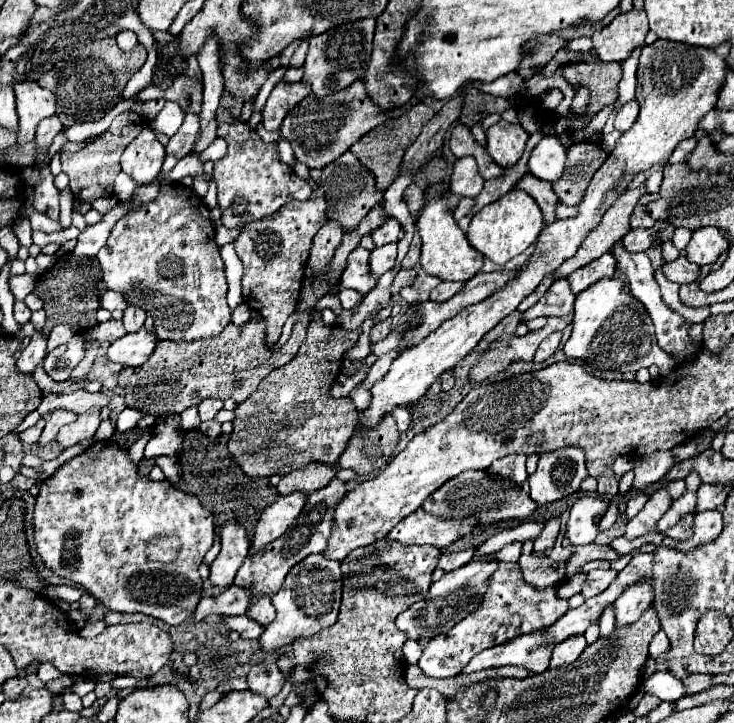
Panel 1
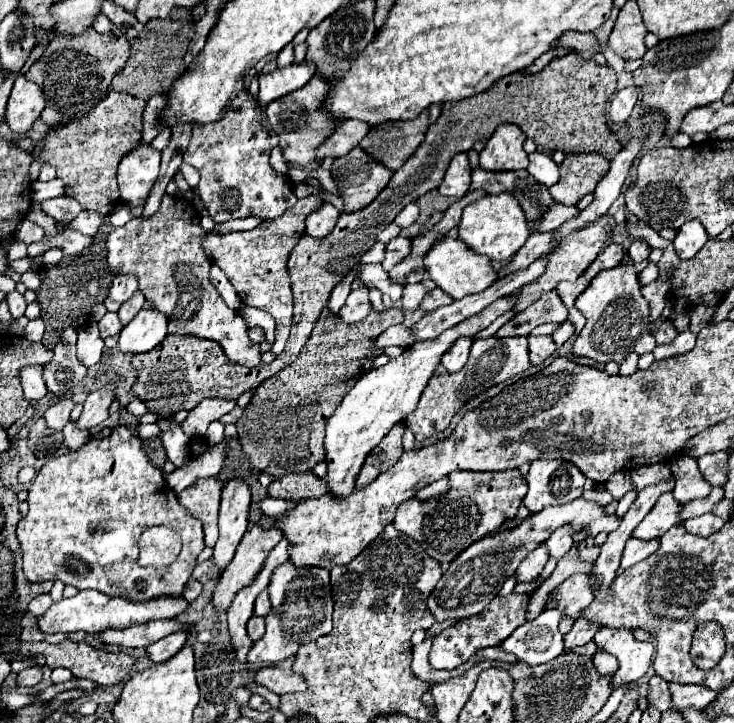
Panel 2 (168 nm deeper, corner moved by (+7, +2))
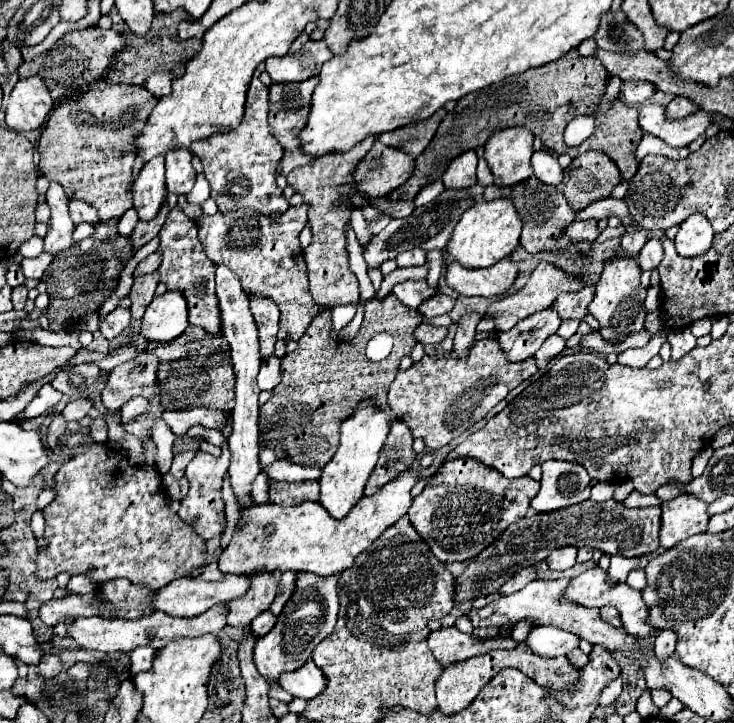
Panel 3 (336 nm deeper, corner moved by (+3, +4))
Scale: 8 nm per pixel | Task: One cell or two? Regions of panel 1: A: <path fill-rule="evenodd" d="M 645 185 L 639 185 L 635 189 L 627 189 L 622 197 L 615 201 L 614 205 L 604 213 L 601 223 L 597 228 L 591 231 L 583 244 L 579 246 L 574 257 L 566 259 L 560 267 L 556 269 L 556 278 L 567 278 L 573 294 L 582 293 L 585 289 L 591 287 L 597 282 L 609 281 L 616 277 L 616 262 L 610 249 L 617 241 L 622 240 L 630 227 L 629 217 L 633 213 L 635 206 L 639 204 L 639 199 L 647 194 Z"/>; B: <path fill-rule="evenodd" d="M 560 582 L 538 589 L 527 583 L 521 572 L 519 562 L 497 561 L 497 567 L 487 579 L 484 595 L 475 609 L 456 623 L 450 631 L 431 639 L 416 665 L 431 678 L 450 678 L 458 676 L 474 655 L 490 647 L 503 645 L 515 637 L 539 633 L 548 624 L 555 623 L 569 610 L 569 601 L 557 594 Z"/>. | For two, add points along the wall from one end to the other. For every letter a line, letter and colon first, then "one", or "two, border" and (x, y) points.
A: two, border (609, 252), (605, 252), (583, 264), (565, 277)
B: one

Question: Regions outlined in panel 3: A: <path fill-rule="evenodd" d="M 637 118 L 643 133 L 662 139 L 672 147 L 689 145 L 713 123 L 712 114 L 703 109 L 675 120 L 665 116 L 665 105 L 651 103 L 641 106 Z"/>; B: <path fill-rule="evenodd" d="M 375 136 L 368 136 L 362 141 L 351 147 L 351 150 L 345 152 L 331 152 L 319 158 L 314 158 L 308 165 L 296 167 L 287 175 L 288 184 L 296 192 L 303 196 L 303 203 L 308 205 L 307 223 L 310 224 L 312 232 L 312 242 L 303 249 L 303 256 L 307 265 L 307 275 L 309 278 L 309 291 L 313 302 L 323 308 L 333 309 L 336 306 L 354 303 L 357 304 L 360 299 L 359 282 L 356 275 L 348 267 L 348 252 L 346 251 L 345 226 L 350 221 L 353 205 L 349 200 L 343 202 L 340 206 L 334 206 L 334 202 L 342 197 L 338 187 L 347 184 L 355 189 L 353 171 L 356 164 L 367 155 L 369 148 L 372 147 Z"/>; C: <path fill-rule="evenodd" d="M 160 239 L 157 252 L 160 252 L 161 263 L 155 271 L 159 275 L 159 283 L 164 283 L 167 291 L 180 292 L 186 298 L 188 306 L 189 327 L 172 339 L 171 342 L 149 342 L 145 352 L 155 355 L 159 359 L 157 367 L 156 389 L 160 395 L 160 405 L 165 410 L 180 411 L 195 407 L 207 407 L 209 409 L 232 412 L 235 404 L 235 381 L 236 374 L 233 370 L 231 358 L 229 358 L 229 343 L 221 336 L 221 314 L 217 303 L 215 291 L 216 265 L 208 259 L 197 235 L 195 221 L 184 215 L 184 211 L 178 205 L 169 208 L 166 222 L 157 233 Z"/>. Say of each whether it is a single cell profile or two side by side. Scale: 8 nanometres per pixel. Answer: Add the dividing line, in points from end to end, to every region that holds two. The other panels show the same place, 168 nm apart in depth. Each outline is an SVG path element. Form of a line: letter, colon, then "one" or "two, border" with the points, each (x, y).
A: one
B: one
C: two, border (189, 325), (200, 326), (209, 333), (220, 336)

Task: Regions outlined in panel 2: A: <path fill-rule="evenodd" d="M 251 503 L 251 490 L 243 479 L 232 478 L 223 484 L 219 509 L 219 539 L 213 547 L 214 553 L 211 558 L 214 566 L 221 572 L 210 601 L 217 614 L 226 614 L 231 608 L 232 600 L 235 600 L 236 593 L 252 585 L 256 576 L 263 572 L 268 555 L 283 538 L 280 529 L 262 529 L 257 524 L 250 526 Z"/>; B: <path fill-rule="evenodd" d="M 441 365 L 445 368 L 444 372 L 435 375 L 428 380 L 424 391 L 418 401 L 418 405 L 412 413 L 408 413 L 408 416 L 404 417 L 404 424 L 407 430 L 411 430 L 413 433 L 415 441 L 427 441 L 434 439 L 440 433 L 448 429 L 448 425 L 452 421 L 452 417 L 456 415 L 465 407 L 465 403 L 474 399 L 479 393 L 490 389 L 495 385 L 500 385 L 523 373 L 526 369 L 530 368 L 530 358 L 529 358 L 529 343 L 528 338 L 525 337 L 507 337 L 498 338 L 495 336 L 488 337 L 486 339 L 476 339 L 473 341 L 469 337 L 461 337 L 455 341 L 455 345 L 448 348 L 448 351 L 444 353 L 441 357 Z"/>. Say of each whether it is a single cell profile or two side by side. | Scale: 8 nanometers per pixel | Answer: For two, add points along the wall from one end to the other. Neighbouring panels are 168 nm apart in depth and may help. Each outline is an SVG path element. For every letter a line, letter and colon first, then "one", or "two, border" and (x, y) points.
A: two, border (250, 526), (235, 548), (230, 562), (220, 571)
B: two, border (473, 341), (469, 348), (467, 360), (463, 365), (455, 372), (444, 371)

